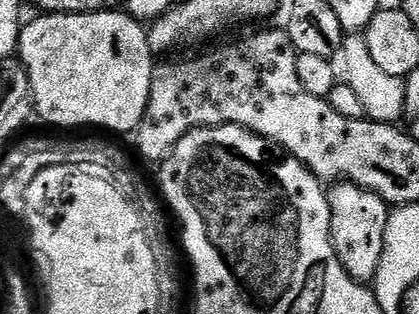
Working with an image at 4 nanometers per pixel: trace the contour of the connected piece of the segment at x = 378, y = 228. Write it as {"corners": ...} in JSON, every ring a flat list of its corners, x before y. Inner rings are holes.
{"corners":[[342,181,327,190,327,203,331,213,331,243,337,260,341,260,349,276,358,282,370,283,377,272,377,263,381,261,381,248,385,248,385,224,391,215,387,202,365,188]]}

